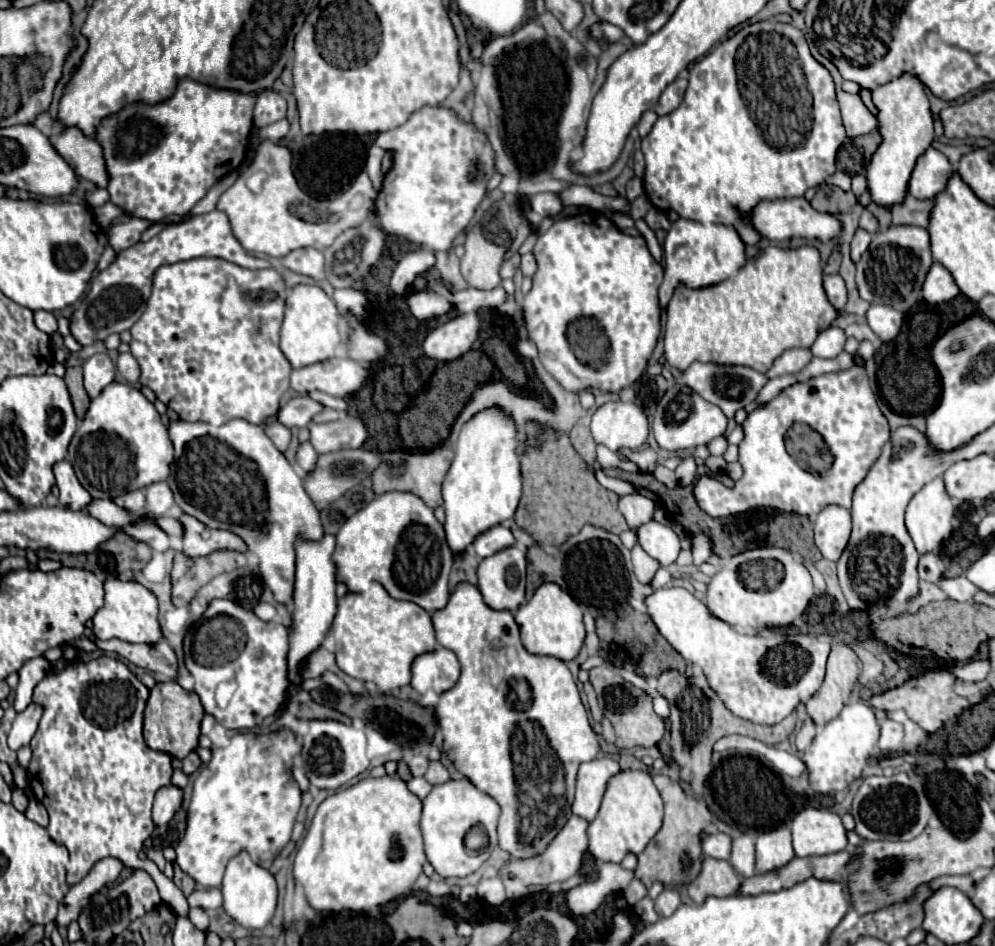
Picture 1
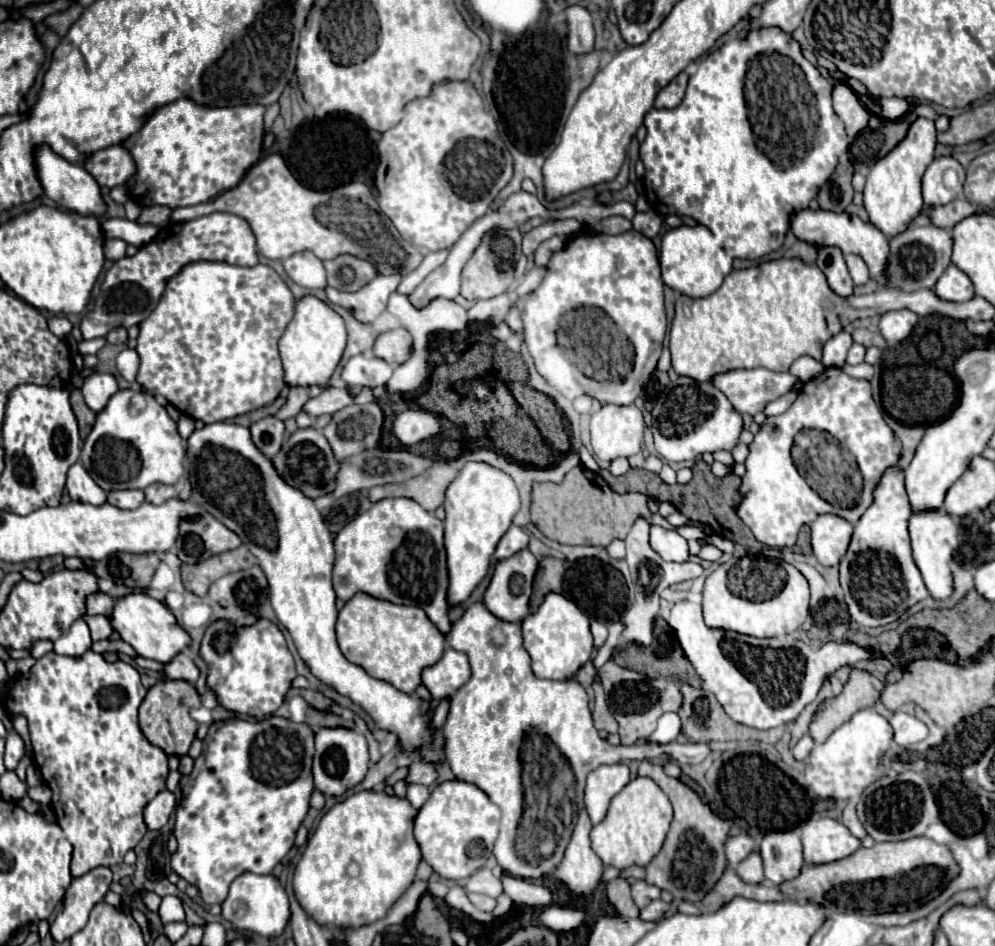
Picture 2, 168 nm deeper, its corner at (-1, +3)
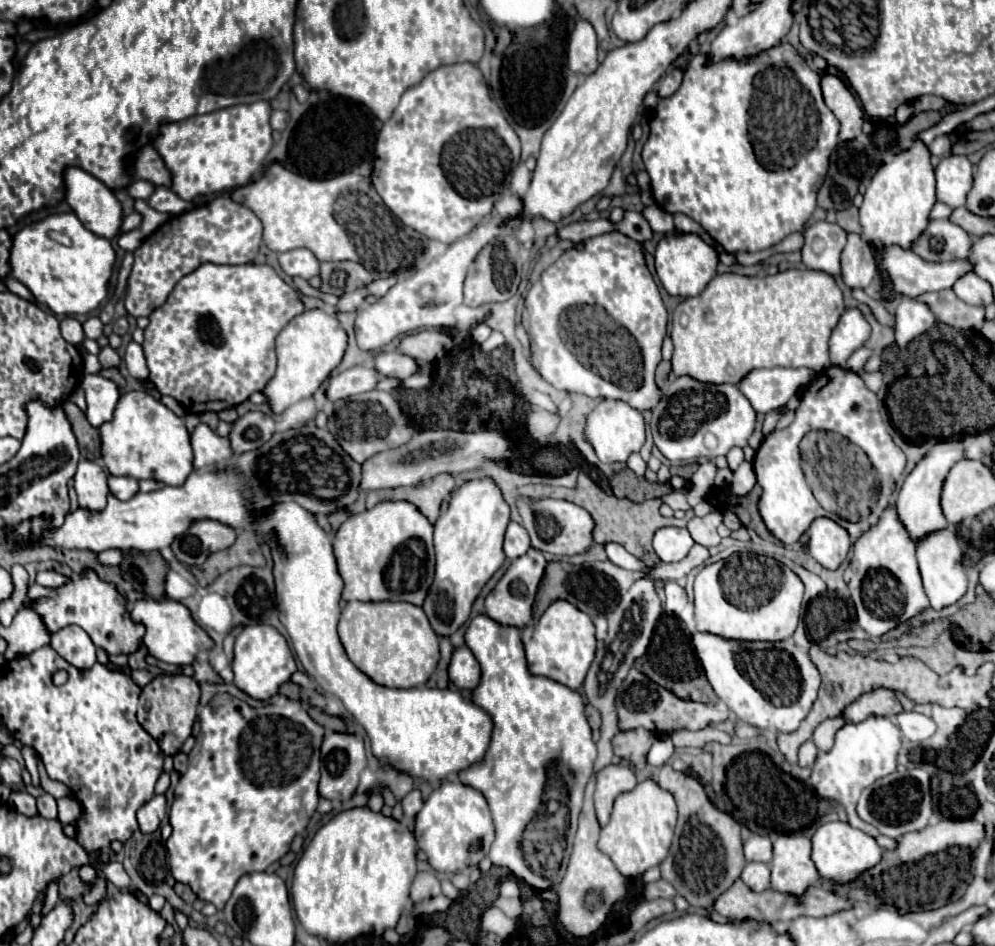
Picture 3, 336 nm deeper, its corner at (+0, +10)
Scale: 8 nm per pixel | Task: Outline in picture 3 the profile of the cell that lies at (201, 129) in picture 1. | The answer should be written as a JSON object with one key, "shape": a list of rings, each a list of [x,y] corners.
{"shape":[[[257,101],[161,125],[151,145],[161,153],[171,173],[171,191],[183,201],[193,201],[199,195],[225,193],[247,185],[263,169],[263,161],[273,145],[273,139],[269,143],[269,115],[269,103]]]}

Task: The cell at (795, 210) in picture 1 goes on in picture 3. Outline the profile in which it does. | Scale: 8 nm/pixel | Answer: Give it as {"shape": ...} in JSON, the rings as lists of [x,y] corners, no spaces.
{"shape":[[[869,243],[869,249],[873,253],[875,265],[877,265],[877,277],[891,285],[893,293],[901,293],[907,297],[915,297],[927,291],[941,291],[941,289],[949,289],[957,277],[961,277],[963,273],[971,271],[971,265],[967,261],[949,261],[949,263],[929,263],[923,261],[921,257],[917,257],[913,251],[901,249],[899,245],[883,245],[877,247],[873,243]]]}

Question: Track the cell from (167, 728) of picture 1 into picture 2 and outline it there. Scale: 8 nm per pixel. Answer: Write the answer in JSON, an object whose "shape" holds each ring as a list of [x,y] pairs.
{"shape":[[[162,680],[148,690],[140,706],[140,712],[138,712],[140,728],[144,736],[152,744],[160,746],[166,754],[184,756],[188,754],[188,748],[196,738],[196,730],[198,730],[198,724],[190,718],[192,708],[200,708],[200,694],[192,684],[188,684],[186,680]]]}

